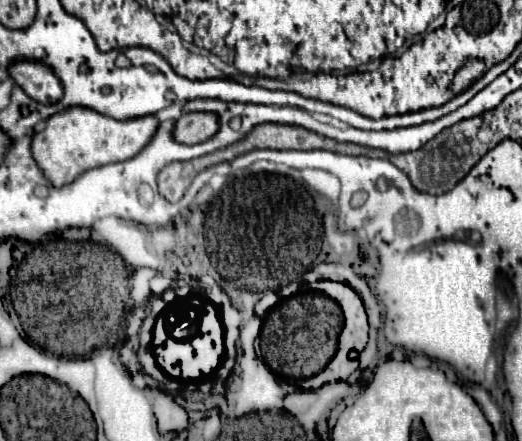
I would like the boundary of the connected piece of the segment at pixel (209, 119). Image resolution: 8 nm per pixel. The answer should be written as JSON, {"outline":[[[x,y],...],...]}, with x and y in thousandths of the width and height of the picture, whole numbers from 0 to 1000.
{"outline":[[[362,254],[335,281],[335,317],[351,327],[381,327],[420,295],[420,268],[408,254]]]}

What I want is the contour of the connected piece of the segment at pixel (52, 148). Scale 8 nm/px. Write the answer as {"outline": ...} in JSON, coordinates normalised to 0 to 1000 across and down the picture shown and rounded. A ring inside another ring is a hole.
{"outline":[[[128,245],[102,259],[86,290],[67,304],[59,340],[63,358],[102,422],[125,422],[140,413],[155,390],[255,358],[297,308],[305,286],[301,263],[266,263],[251,272],[220,272],[170,245]]]}

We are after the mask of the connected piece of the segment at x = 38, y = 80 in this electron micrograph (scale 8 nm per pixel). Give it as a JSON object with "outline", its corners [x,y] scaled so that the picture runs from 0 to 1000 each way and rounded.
{"outline":[[[33,141],[17,154],[21,177],[52,218],[79,236],[105,236],[121,222],[121,200],[102,159],[79,141]]]}

